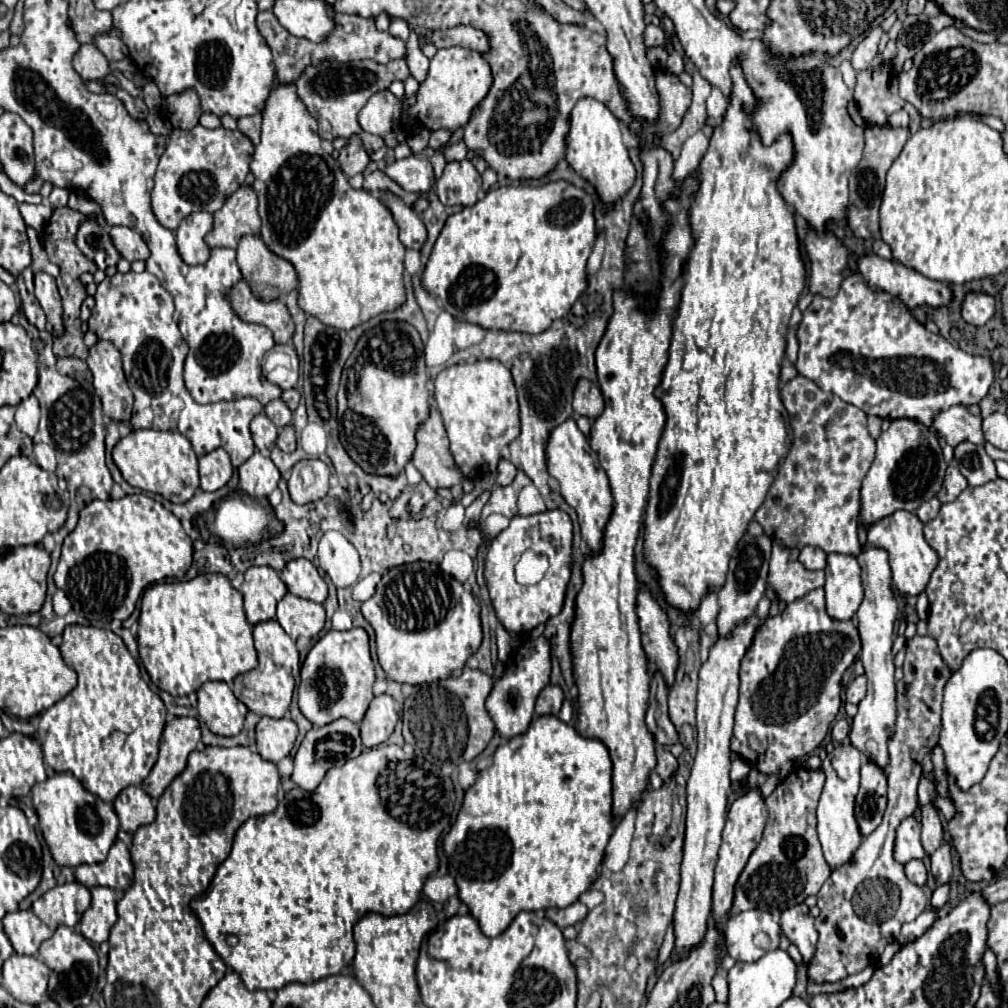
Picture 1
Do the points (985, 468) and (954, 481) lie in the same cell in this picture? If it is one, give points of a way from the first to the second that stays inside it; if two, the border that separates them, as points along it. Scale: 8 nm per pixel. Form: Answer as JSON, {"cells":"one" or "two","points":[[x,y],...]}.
{"cells":"two","points":[[953,461],[955,461],[956,464],[958,464],[959,471],[961,471],[961,473],[965,476],[965,479],[967,479],[968,484],[970,486]]}

